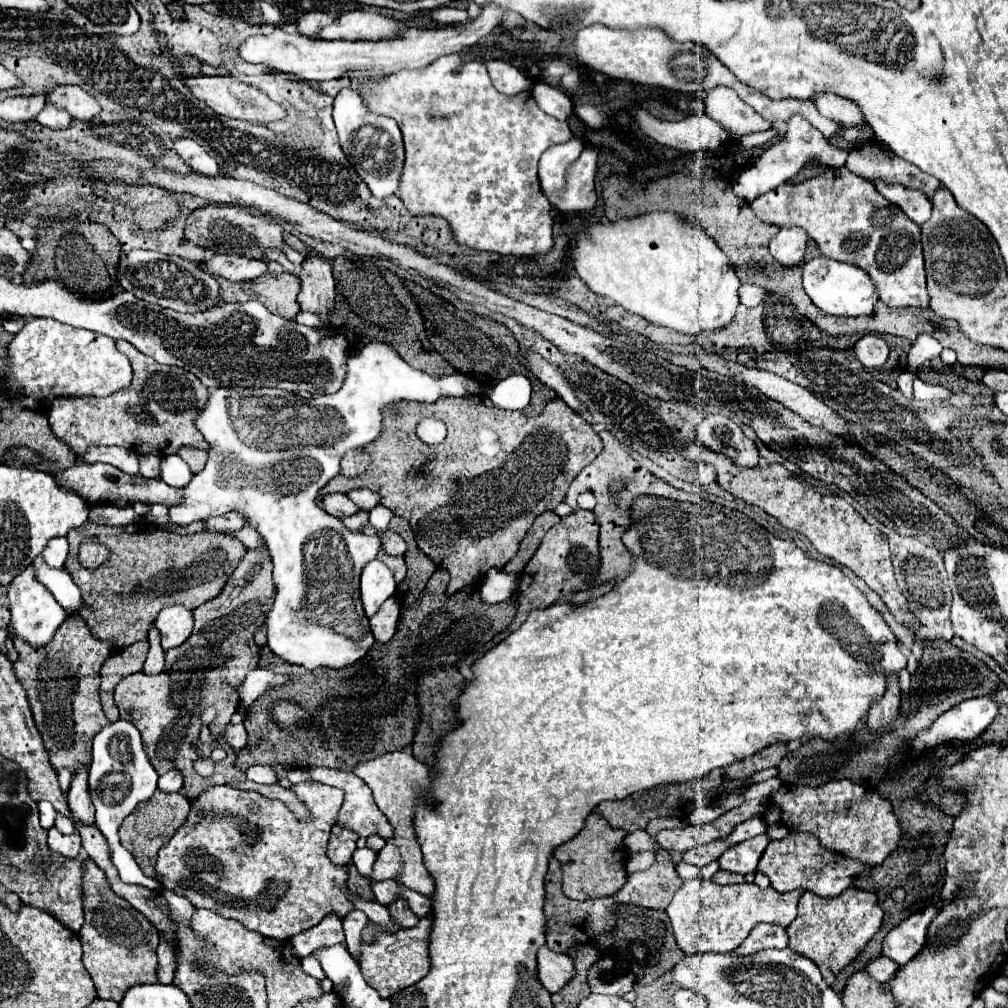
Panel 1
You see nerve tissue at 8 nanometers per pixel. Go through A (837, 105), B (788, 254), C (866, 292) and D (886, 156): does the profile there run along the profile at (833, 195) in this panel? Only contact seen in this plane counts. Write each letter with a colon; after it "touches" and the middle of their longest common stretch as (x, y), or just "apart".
A: apart
B: touches (797, 226)
C: touches (859, 268)
D: touches (857, 174)

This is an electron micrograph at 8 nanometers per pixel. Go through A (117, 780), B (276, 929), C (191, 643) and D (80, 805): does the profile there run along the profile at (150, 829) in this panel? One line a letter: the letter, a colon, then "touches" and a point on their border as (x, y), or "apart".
A: touches (129, 850)
B: touches (169, 840)
C: touches (186, 796)
D: apart

